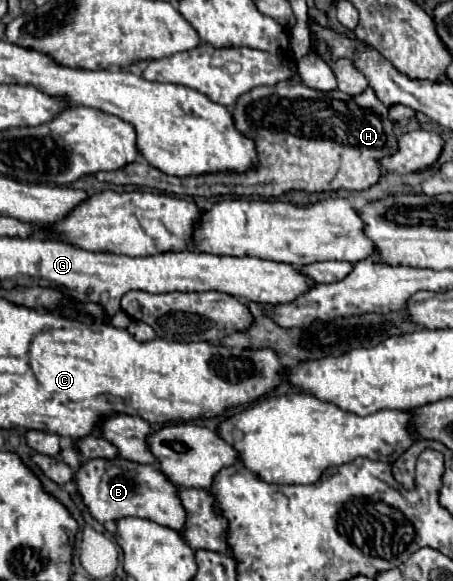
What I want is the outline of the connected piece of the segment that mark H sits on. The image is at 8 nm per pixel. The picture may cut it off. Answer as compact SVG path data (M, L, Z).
M288 79L288 83L276 83L272 87L254 87L252 91L240 95L236 105L228 107L228 111L232 113L236 129L256 143L256 167L244 173L220 171L196 177L174 177L164 175L146 161L134 161L118 171L96 173L96 179L114 185L136 183L140 187L152 187L164 193L202 197L230 193L280 197L290 189L362 191L380 179L382 171L378 161L398 151L396 135L392 131L394 123L386 117L388 107L376 99L372 89L350 97L338 89L324 93L304 87L304 83L298 79Z

